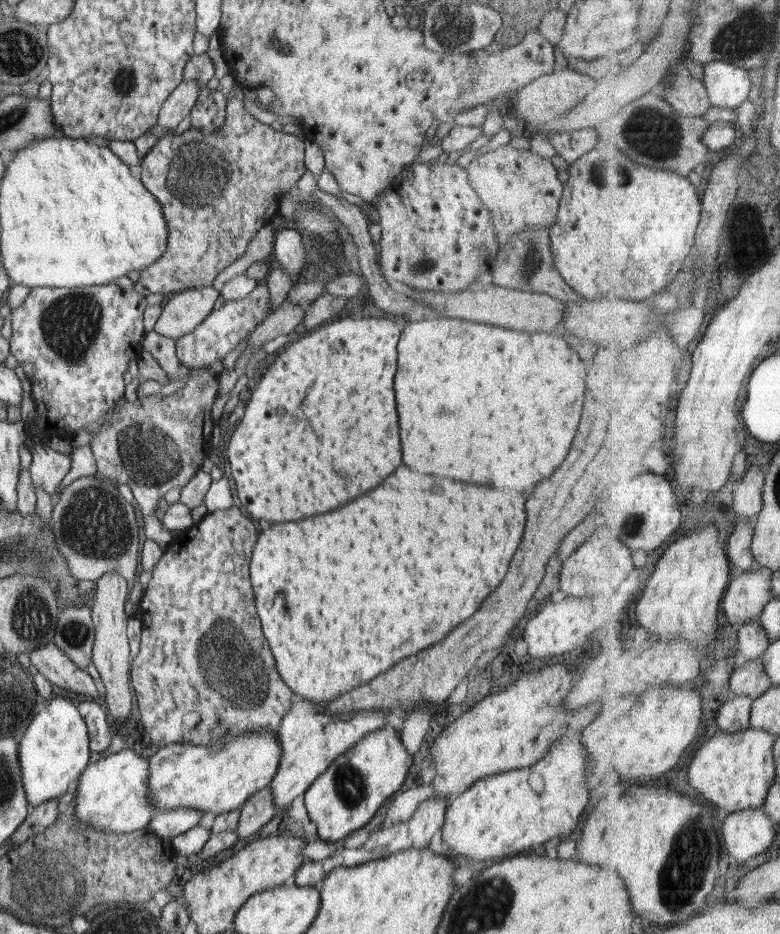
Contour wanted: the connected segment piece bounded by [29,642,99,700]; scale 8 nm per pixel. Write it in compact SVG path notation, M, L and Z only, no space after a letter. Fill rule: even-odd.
M52 642L34 650L29 655L31 663L34 664L38 672L52 684L70 690L70 692L76 692L76 694L92 696L98 700L99 690L92 676L85 669L78 668Z

